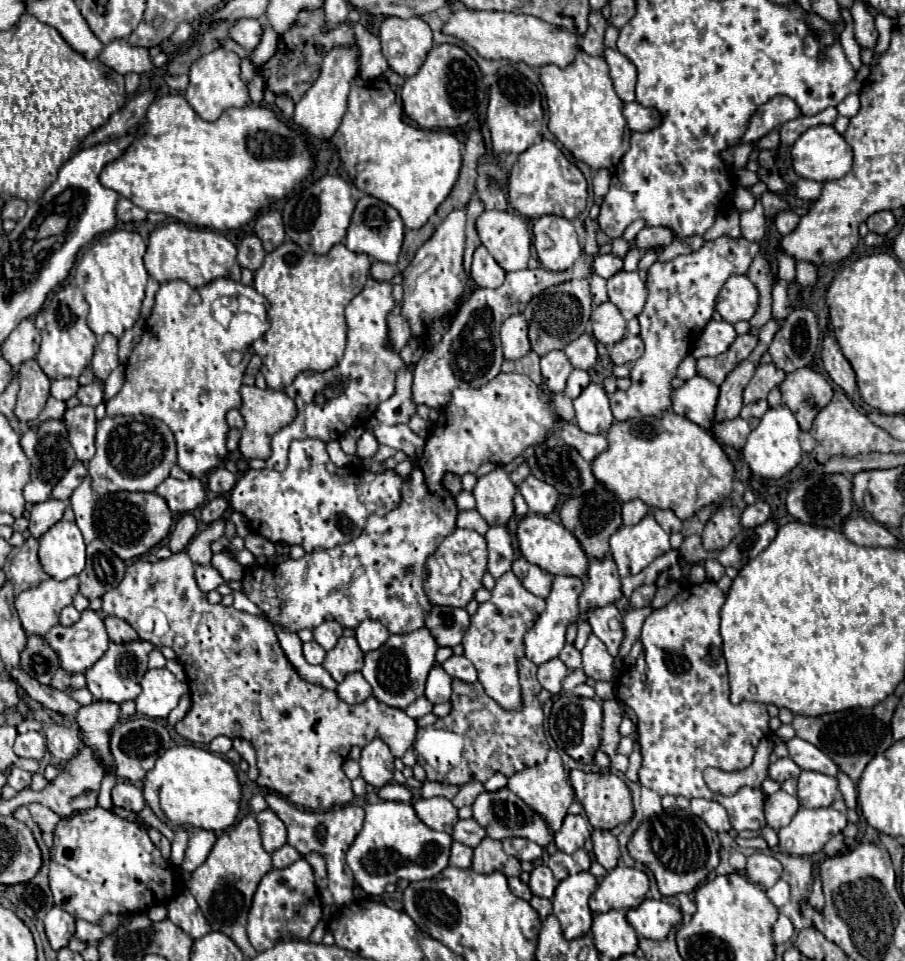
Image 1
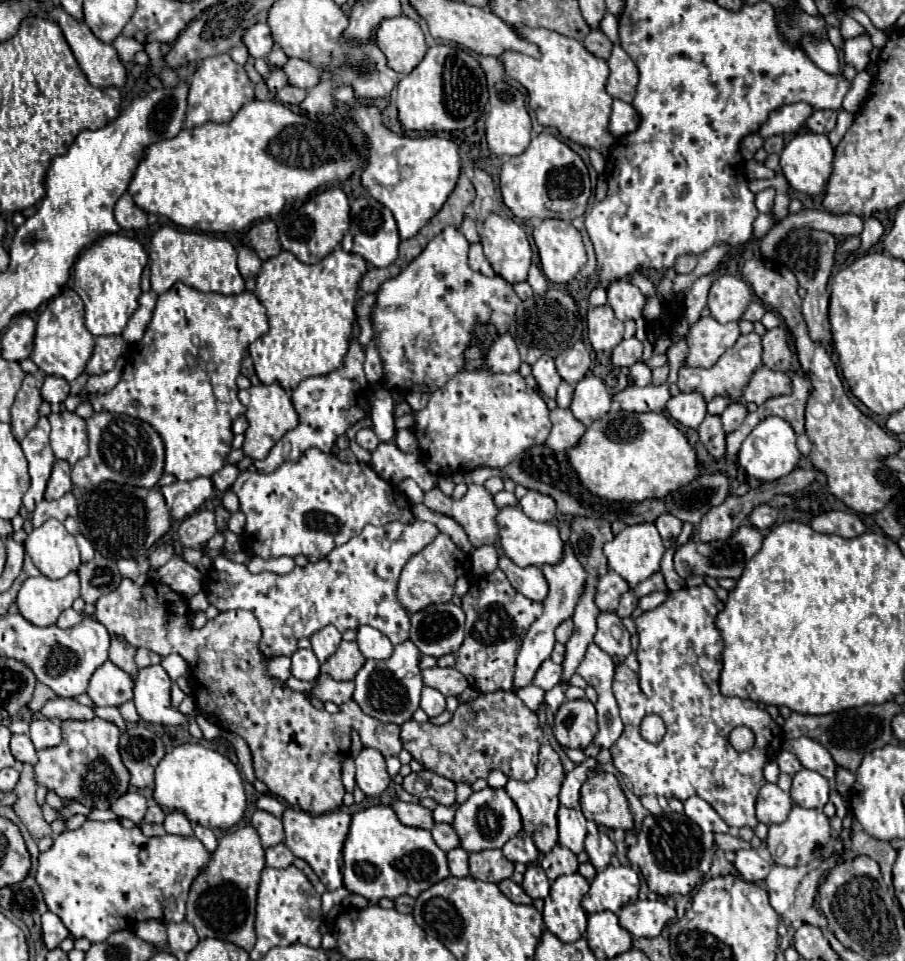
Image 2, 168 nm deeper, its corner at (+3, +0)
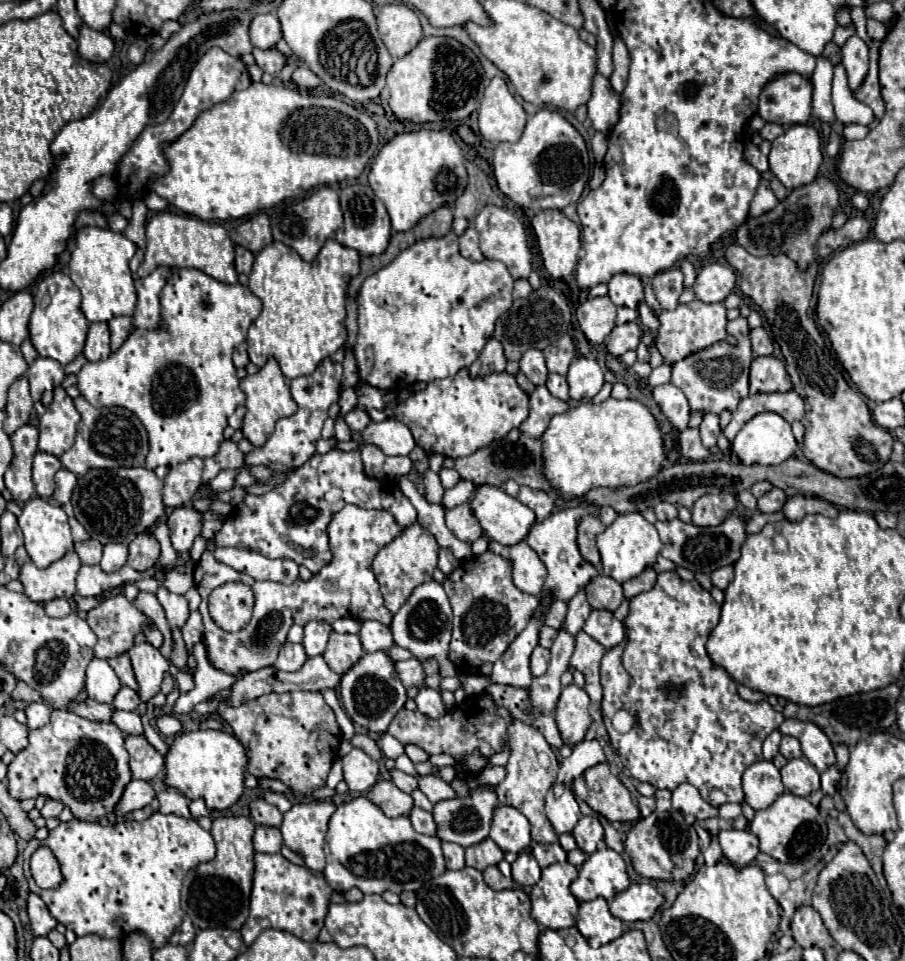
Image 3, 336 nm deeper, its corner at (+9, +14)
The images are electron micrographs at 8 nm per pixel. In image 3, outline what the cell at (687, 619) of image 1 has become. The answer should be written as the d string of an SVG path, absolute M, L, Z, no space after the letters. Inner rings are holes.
M661 572L657 576L657 584L649 592L643 592L629 600L629 616L623 622L627 628L627 646L623 641L611 648L601 662L602 719L605 720L607 732L611 736L611 746L621 758L623 766L629 770L629 774L639 782L649 782L655 788L667 790L689 782L715 808L727 802L745 802L741 776L753 762L763 758L763 740L785 720L783 714L775 712L767 700L743 700L737 694L737 682L723 668L715 666L709 660L705 642L719 620L719 612L721 606L697 580L687 582L679 578L677 572ZM625 705L627 709L628 705L631 708L629 712L635 718L635 724L627 734L621 734L613 728L611 718L617 710L625 710Z

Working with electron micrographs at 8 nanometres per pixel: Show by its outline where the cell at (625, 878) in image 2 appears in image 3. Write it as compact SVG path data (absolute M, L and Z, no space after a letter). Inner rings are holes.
M611 848L593 852L581 866L577 880L571 884L571 892L579 902L595 900L597 896L603 896L611 902L619 892L627 888L627 864Z

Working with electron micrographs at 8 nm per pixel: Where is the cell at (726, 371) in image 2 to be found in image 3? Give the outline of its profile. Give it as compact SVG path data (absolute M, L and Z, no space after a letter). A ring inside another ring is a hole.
M739 316L727 324L727 338L703 348L679 362L673 364L671 384L683 390L689 400L691 410L701 410L703 414L715 412L721 414L725 408L735 410L739 400L749 394L749 364L753 360L751 340L749 340L749 324L747 318Z

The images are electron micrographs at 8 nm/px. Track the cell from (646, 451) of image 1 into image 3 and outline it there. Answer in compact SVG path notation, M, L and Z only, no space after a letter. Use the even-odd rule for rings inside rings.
M607 398L601 404L587 402L569 408L551 418L541 442L545 450L543 474L559 488L563 498L579 498L599 486L635 486L657 476L661 462L667 458L659 422L637 400Z

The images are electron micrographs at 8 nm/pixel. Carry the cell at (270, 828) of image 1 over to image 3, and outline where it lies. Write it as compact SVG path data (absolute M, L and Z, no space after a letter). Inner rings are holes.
M263 798L253 800L249 804L249 810L251 810L251 818L253 818L255 824L259 824L259 826L275 826L275 828L281 826L283 814L275 806L267 804Z

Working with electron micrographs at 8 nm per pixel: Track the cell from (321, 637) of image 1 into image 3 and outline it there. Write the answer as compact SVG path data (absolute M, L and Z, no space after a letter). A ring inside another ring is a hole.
M311 620L305 626L305 636L303 636L303 646L307 656L317 656L323 654L327 648L327 640L331 634L331 624L323 620Z

